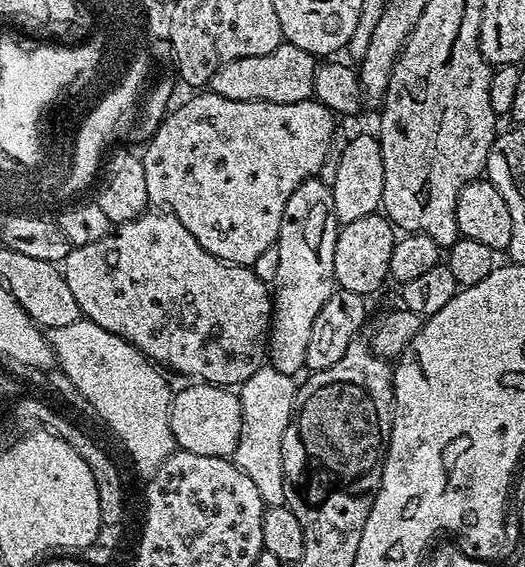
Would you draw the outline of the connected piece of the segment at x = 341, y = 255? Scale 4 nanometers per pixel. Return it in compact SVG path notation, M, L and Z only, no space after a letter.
M383 214L366 218L354 218L354 222L343 225L336 233L334 246L334 274L337 285L354 294L368 298L389 279L390 250L394 250L398 239L397 229Z

